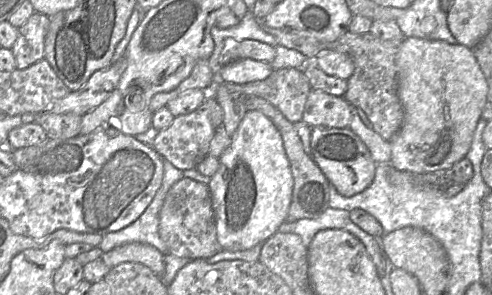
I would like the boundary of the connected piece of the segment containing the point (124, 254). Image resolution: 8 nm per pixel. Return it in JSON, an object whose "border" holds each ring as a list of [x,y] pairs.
{"border":[[[137,242],[124,244],[101,256],[103,262],[111,269],[122,263],[140,263],[149,267],[160,278],[165,272],[164,258],[157,248]]]}

